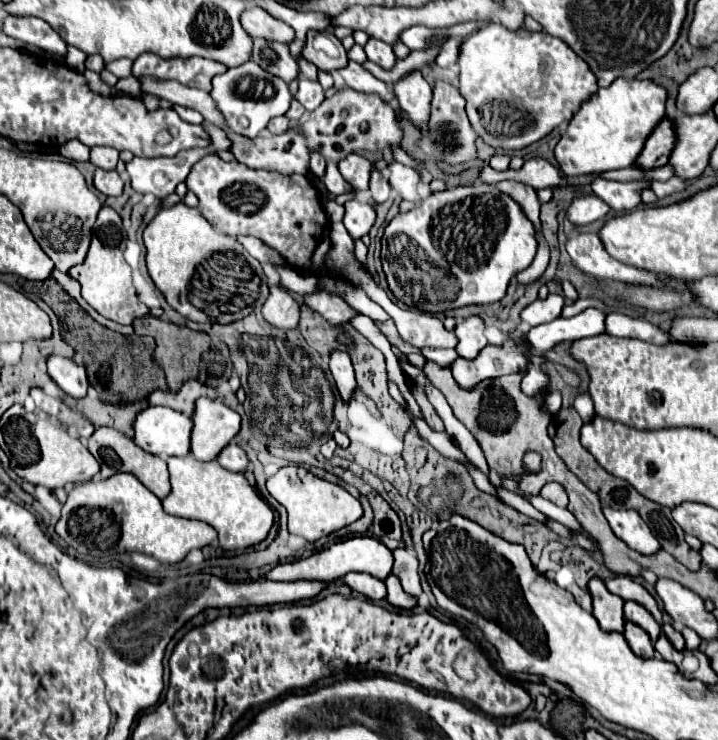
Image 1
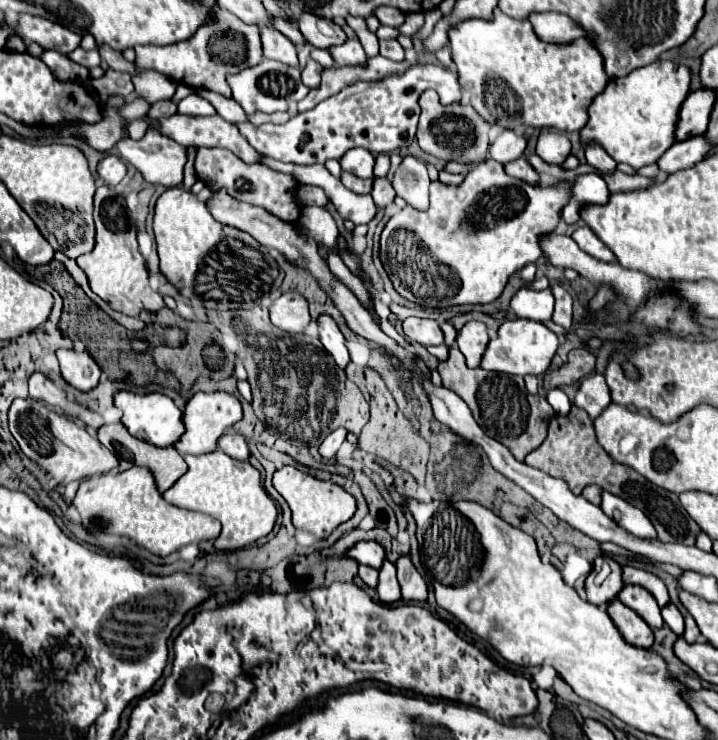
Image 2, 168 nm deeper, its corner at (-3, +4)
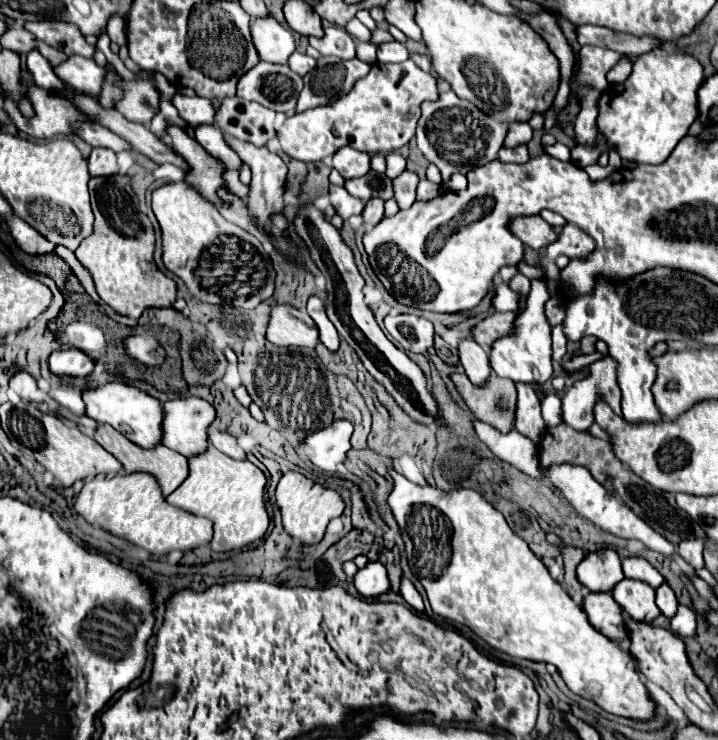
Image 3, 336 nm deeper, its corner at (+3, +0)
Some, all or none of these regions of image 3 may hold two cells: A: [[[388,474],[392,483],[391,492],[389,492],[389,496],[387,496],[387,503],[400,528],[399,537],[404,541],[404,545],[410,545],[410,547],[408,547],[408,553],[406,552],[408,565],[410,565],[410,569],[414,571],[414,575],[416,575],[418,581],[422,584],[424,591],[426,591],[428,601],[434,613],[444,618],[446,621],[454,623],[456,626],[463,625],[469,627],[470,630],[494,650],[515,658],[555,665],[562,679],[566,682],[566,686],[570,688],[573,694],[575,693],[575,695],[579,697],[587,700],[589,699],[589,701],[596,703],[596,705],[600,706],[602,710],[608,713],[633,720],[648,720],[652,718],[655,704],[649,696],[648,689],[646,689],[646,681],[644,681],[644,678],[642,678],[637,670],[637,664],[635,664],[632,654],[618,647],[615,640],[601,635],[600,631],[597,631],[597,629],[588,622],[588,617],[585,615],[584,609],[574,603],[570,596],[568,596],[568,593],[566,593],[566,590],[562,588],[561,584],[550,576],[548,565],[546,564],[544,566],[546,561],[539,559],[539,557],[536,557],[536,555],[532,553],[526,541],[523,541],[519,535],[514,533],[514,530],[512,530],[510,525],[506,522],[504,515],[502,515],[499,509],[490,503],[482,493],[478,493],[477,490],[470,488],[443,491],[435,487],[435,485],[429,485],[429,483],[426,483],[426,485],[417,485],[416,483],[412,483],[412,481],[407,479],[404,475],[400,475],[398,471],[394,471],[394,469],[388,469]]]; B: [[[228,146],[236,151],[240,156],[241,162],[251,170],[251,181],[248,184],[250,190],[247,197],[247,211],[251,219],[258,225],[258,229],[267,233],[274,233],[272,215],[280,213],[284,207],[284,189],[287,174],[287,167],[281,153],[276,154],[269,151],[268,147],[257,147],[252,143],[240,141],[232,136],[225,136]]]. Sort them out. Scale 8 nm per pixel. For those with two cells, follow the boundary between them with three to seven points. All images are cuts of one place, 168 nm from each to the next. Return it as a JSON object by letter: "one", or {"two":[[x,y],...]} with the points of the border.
{"A":"one","B":"one"}

